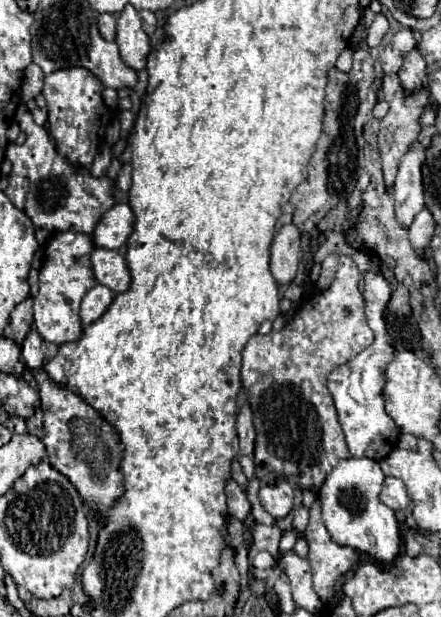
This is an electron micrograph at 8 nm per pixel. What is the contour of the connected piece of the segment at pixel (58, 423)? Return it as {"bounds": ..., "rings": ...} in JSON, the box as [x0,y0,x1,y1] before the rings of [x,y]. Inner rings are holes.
{"bounds":[22,326,124,516],"rings":[[[36,326],[30,328],[22,342],[22,358],[26,366],[32,370],[38,388],[40,388],[40,400],[42,400],[42,412],[44,412],[44,438],[48,450],[50,464],[70,478],[70,482],[80,492],[82,500],[90,504],[98,516],[98,512],[106,510],[106,506],[112,506],[124,492],[122,486],[122,474],[118,472],[120,460],[122,460],[122,444],[118,442],[118,434],[114,428],[82,398],[78,398],[74,392],[68,392],[60,388],[58,384],[50,382],[44,372],[40,372],[40,366],[48,362],[58,352],[58,346],[52,342],[46,342]]]}

